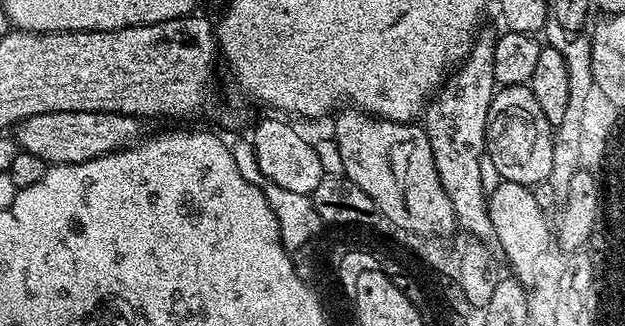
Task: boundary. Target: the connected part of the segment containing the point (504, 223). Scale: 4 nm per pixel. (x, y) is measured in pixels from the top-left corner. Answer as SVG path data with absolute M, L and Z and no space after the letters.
M501 180L497 190L487 198L489 218L493 218L495 244L503 250L503 256L511 263L511 268L520 281L528 282L539 272L543 259L551 244L553 248L553 228L547 225L548 213L537 206L534 191L526 184Z

